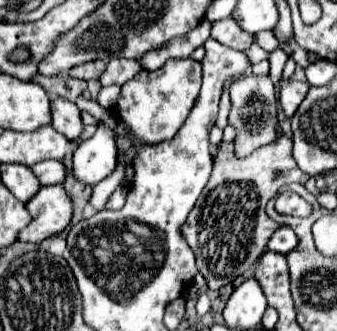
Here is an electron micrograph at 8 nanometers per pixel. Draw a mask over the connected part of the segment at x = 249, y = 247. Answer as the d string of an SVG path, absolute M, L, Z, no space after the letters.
M280 135L272 145L264 145L244 159L234 157L232 143L222 145L214 161L210 181L190 211L182 233L196 255L198 271L206 277L208 289L220 289L248 271L266 251L270 235L278 229L266 215L266 203L286 183L306 183L308 175L292 155L292 139Z

